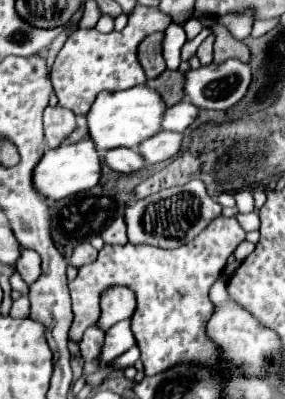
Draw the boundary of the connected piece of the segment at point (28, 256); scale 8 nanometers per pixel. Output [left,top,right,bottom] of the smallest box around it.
[17,249,41,283]

